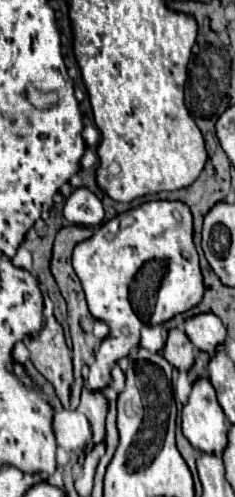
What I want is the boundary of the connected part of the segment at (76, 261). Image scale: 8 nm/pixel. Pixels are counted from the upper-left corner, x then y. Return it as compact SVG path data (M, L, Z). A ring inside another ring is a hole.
M147 201L139 207L127 211L127 217L113 217L101 225L93 237L81 241L73 251L73 269L83 283L83 291L89 303L89 311L95 319L109 323L109 337L101 343L95 363L89 367L87 387L103 389L107 387L111 375L111 365L119 357L125 357L137 343L139 331L145 325L157 325L195 307L203 297L203 277L199 269L199 255L193 245L193 217L191 209L183 201Z

